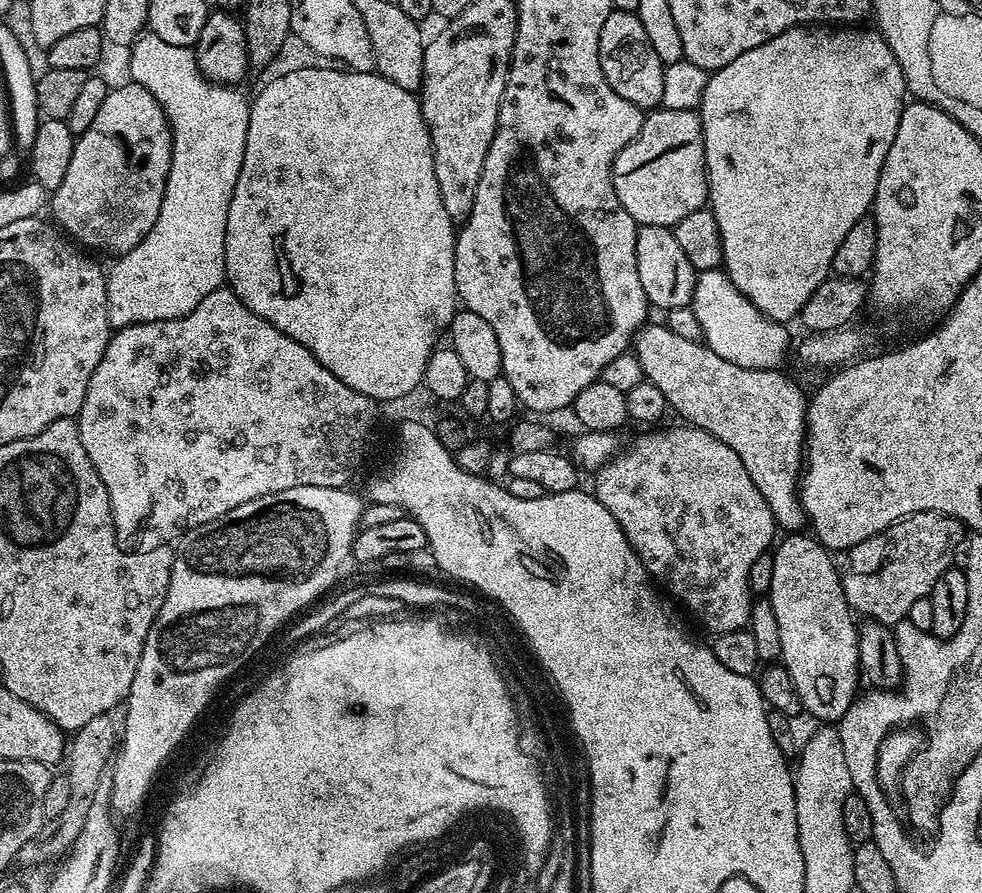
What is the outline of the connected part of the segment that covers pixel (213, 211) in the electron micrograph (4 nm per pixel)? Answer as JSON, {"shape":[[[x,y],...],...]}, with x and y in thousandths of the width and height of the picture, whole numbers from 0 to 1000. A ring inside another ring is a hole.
{"shape":[[[147,38],[134,50],[132,62],[134,64],[130,67],[130,81],[134,85],[131,86],[149,101],[153,101],[153,105],[157,105],[157,110],[163,116],[163,120],[166,121],[167,128],[171,132],[171,142],[175,146],[175,180],[173,181],[173,190],[171,191],[169,213],[165,222],[165,235],[161,235],[161,249],[157,249],[153,262],[149,262],[149,267],[145,267],[145,271],[141,271],[141,275],[136,275],[136,280],[125,283],[119,290],[122,292],[115,298],[114,305],[112,300],[108,309],[110,316],[110,362],[118,370],[127,367],[133,363],[148,363],[149,361],[157,361],[158,358],[180,358],[183,354],[193,352],[193,347],[198,347],[198,343],[202,343],[202,338],[206,338],[206,334],[210,334],[210,329],[214,329],[229,317],[228,281],[230,280],[230,244],[232,243],[234,222],[238,217],[238,208],[242,204],[242,195],[246,190],[246,177],[251,168],[253,122],[255,120],[254,113],[252,111],[248,113],[247,105],[240,103],[244,101],[227,94],[216,94],[205,83],[204,75],[200,72],[200,59],[196,54],[177,52],[173,47],[165,47],[165,43],[154,38]]]}

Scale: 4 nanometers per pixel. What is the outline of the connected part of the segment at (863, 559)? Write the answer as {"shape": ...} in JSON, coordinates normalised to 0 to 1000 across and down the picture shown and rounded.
{"shape":[[[932,573],[863,615],[864,633],[858,633],[857,648],[865,681],[896,699],[918,698],[929,675],[944,667],[951,652],[970,630],[969,617],[983,596],[982,588],[969,578]]]}

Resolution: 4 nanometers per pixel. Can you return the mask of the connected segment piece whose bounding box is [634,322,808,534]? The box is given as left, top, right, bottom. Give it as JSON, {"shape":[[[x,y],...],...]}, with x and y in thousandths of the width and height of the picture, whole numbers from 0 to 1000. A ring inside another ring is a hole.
{"shape":[[[657,362],[646,377],[646,393],[656,415],[656,423],[666,428],[674,441],[678,441],[681,458],[692,466],[698,466],[700,474],[706,479],[714,479],[727,486],[752,513],[756,513],[756,522],[760,522],[760,531],[764,531],[764,540],[772,544],[772,553],[780,558],[780,567],[788,576],[791,588],[799,597],[811,598],[820,590],[819,568],[815,564],[813,539],[817,532],[817,512],[821,501],[821,480],[823,477],[823,448],[821,439],[814,434],[794,414],[781,412],[761,412],[747,405],[739,405],[739,401],[731,401],[727,392],[713,381],[690,378],[675,362]]]}

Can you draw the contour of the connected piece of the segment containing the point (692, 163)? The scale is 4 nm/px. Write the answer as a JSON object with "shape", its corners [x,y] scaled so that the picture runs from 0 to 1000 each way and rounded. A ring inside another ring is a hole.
{"shape":[[[675,119],[661,124],[648,155],[627,174],[623,183],[623,203],[629,226],[647,244],[649,252],[665,251],[684,255],[699,240],[721,228],[721,187],[717,180],[717,147],[706,123],[682,123]]]}

